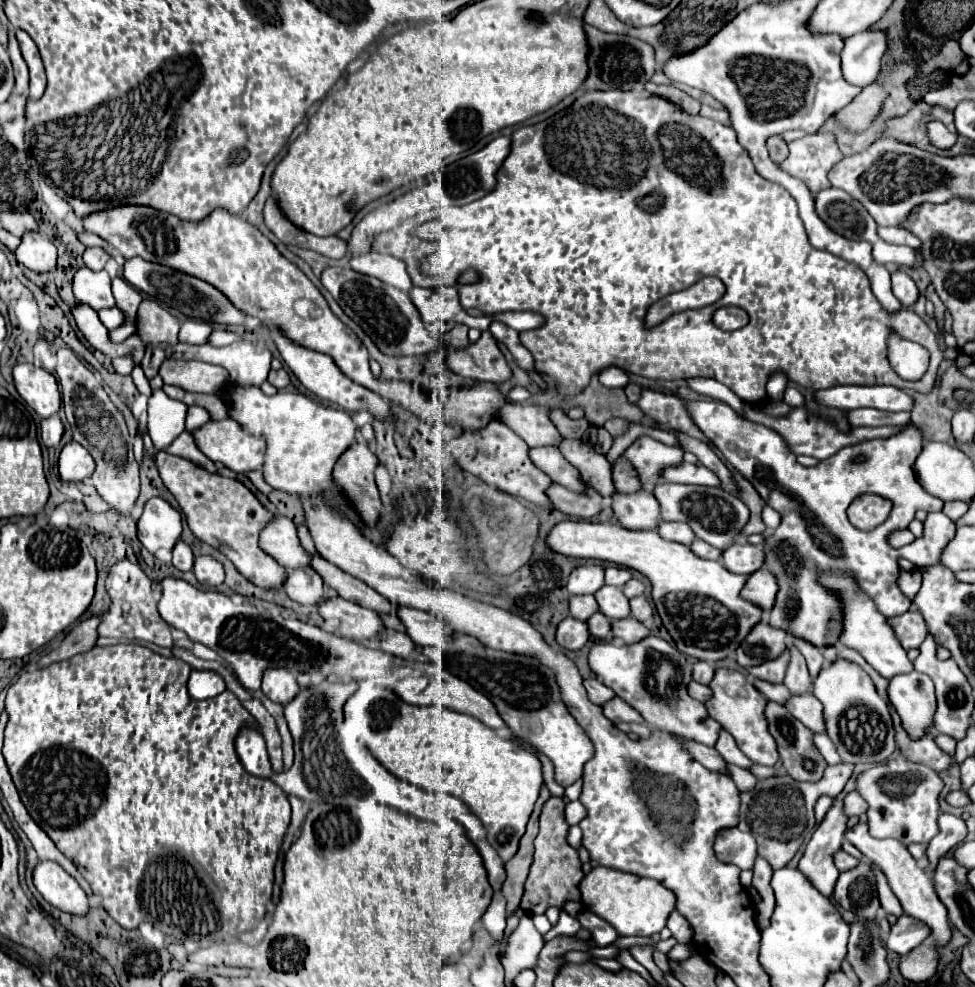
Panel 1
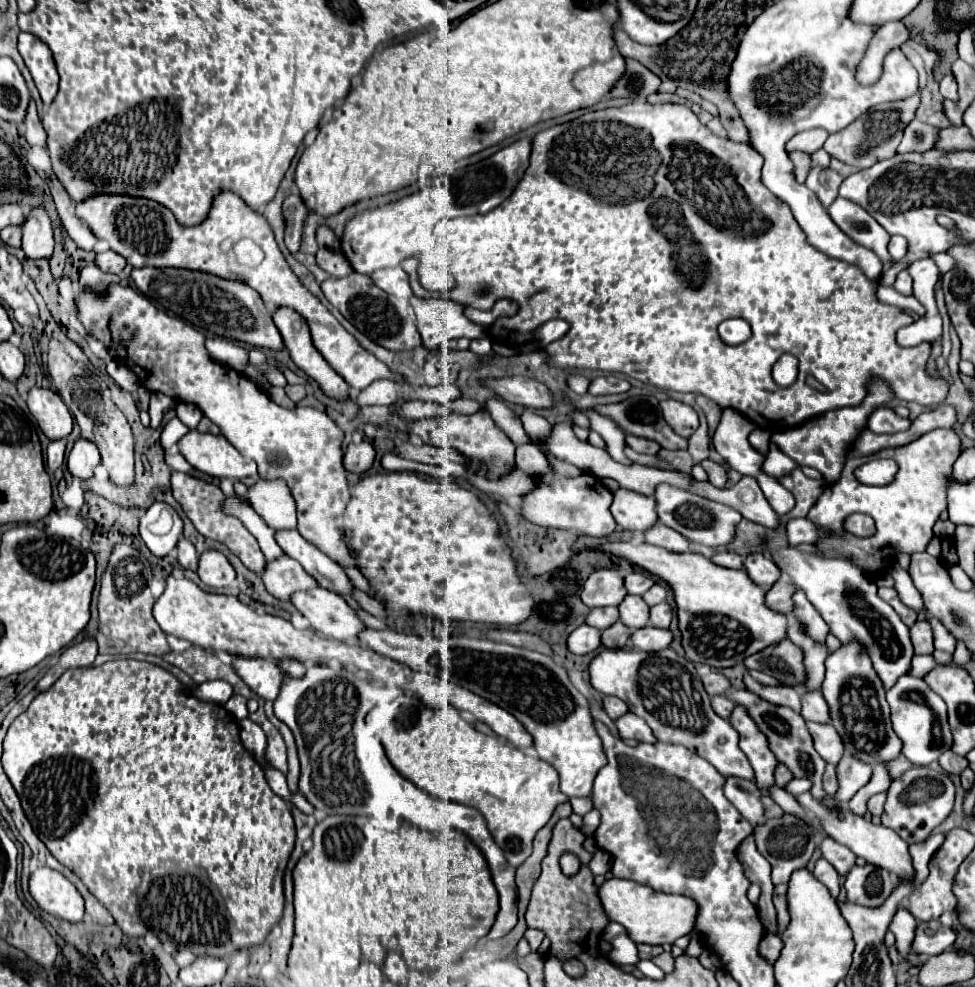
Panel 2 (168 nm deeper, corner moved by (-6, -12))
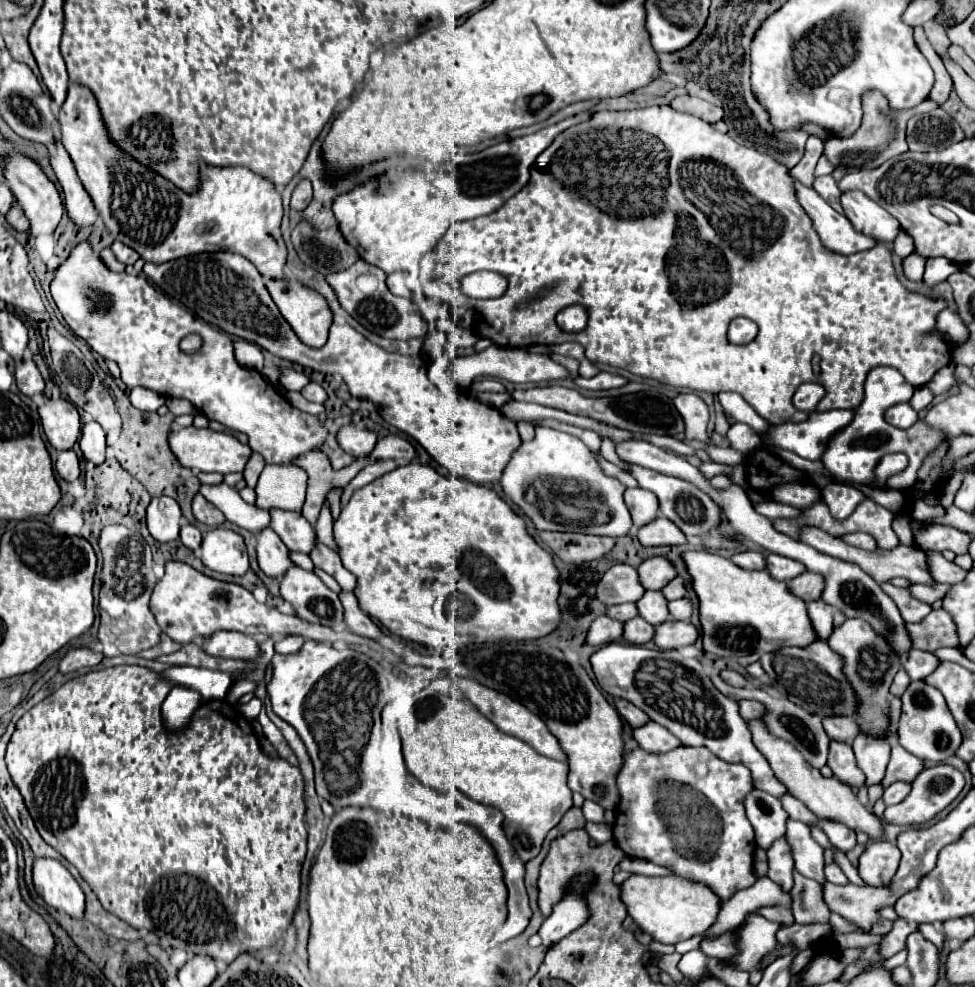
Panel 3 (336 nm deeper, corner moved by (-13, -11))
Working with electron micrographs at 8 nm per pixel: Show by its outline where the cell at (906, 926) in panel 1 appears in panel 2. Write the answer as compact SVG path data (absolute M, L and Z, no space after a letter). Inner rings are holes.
M929 920L929 922L919 922L915 930L915 940L911 950L915 954L941 954L955 942L955 932L947 926L943 926L939 920Z

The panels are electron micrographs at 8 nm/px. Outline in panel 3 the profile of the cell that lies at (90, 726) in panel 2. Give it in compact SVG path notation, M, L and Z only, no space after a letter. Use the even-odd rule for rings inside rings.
M118 665L78 675L64 683L58 691L54 691L54 695L32 707L16 723L16 731L6 751L6 765L42 839L58 853L62 853L80 871L80 875L84 877L84 881L88 881L106 911L114 913L128 925L134 925L136 929L154 931L158 937L178 937L196 955L204 953L216 961L232 963L242 953L272 947L292 923L300 899L300 873L306 857L304 777L300 769L290 765L286 759L266 757L248 719L244 719L228 703L224 713L220 713L220 709L212 703L204 703L196 711L190 729L182 731L176 737L168 735L160 717L160 705L166 695L168 683L154 677L154 671L138 665Z

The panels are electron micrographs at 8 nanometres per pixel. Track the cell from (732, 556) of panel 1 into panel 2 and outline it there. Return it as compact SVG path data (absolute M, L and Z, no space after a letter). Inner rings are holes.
M755 552L755 554L749 554L745 560L743 560L743 568L747 570L749 578L759 584L759 586L773 586L779 576L781 576L781 570L777 568L777 564L769 558L765 558L761 552Z

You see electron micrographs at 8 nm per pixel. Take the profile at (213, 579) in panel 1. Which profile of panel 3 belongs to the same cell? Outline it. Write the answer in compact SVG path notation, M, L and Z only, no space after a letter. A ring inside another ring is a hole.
M224 527L210 529L204 535L200 559L206 567L228 575L244 575L250 567L242 535Z

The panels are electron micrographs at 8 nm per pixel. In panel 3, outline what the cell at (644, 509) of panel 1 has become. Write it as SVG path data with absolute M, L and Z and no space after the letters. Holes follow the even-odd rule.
M642 487L628 489L624 493L624 501L626 501L626 507L628 507L628 511L630 511L632 521L634 521L636 527L642 527L644 523L654 521L654 517L660 515L656 495L652 495L650 491L646 491Z

